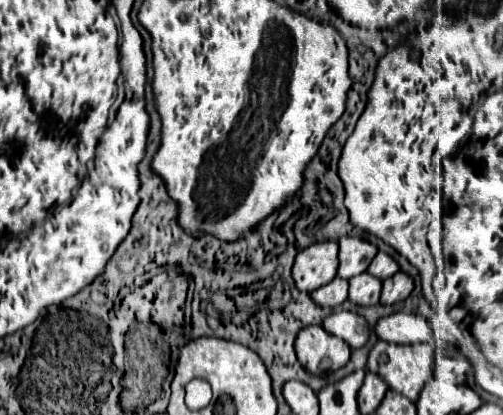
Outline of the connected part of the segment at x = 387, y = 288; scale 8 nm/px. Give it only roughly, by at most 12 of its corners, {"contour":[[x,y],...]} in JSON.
{"contour":[[398,271],[382,281],[382,305],[404,301],[414,289],[410,275]]}

